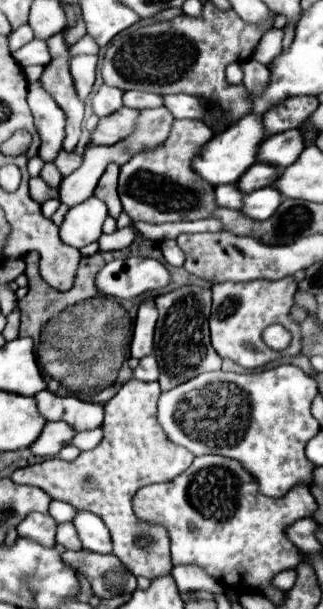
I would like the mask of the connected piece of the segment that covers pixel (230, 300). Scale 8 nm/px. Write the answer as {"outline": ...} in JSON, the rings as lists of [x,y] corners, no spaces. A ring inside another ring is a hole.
{"outline":[[[286,276],[280,280],[250,280],[250,282],[220,282],[214,284],[214,302],[210,314],[210,336],[216,352],[222,358],[230,358],[242,368],[256,370],[276,360],[278,356],[296,356],[300,354],[300,326],[290,320],[288,312],[294,304],[294,294],[298,290],[298,282],[294,276]],[[272,324],[284,324],[292,334],[292,342],[288,348],[276,352],[262,342],[262,330]]]}

